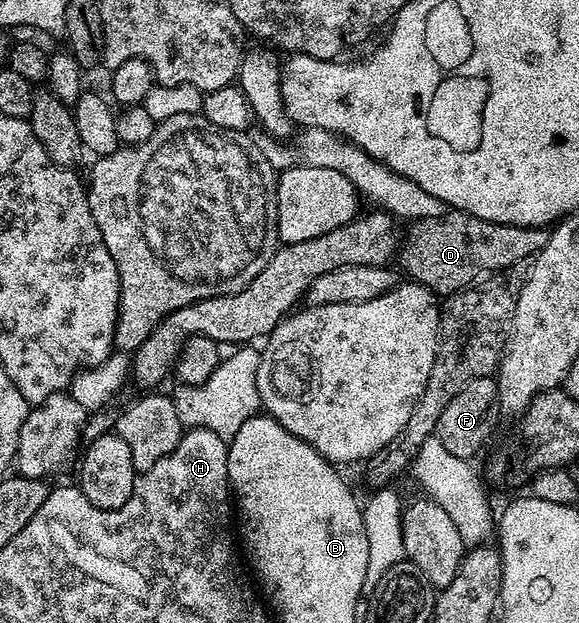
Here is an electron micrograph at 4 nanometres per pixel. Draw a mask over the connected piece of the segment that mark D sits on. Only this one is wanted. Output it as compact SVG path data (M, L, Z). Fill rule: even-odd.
M448 210L436 218L415 220L407 228L410 229L404 232L400 244L402 268L411 281L423 284L435 294L459 292L487 274L504 273L521 259L537 255L549 236L547 229L497 224L457 210Z

